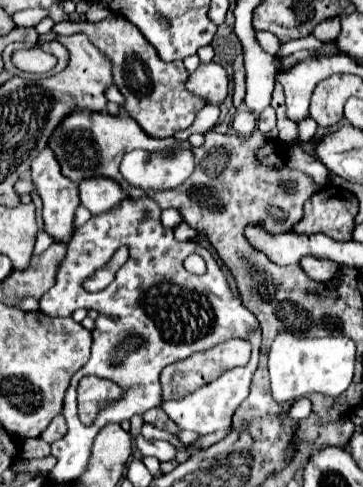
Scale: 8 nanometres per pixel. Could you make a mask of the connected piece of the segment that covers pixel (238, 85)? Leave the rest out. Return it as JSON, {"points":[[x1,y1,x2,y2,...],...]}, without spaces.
{"points":[[239,55,233,61,233,103,239,107,245,97,245,61,243,55]]}

